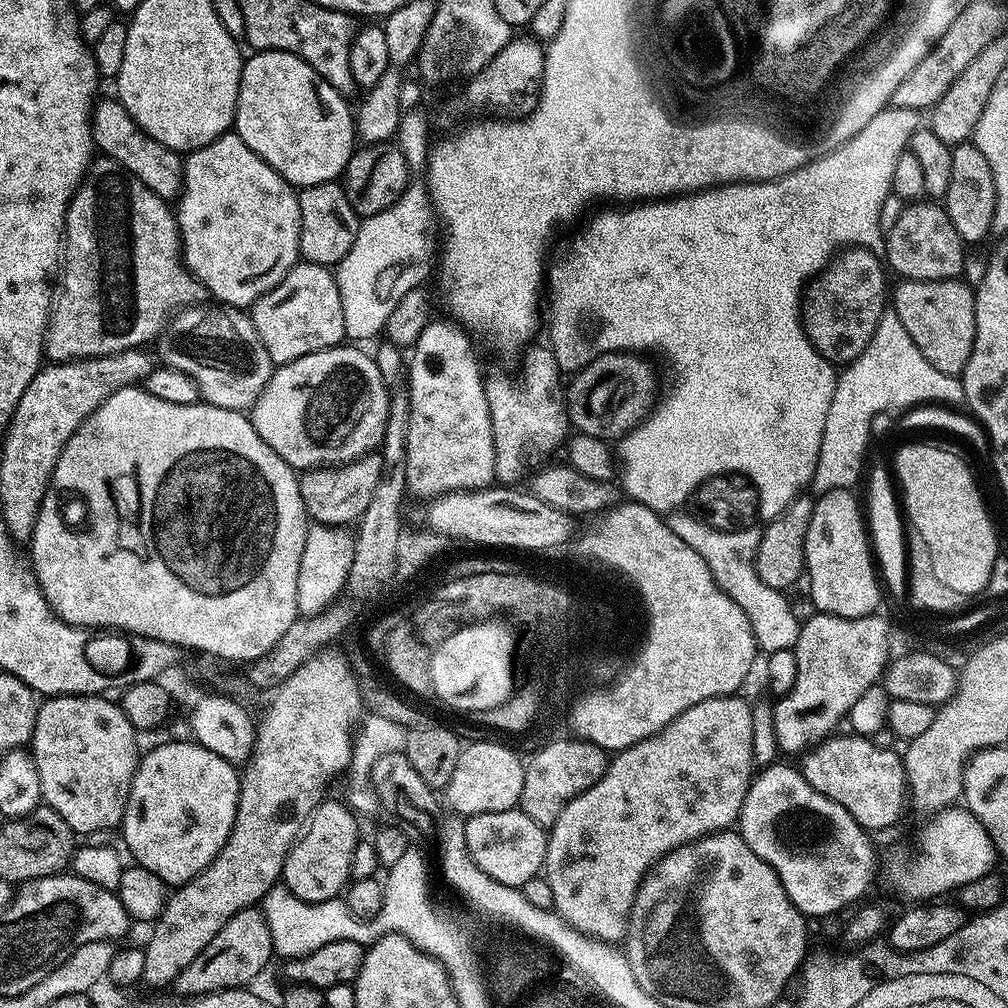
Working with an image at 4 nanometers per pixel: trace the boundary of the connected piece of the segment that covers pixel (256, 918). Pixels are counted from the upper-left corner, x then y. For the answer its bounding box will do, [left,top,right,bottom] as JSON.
[174,906,274,998]

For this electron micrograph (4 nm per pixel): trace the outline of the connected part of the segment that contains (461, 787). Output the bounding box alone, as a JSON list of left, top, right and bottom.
[446,740,525,817]

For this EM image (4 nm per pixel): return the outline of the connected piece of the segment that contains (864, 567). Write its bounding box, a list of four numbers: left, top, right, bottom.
[804,488,882,618]

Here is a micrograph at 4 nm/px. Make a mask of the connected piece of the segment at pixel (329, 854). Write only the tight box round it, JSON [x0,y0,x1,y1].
[283,798,362,904]

